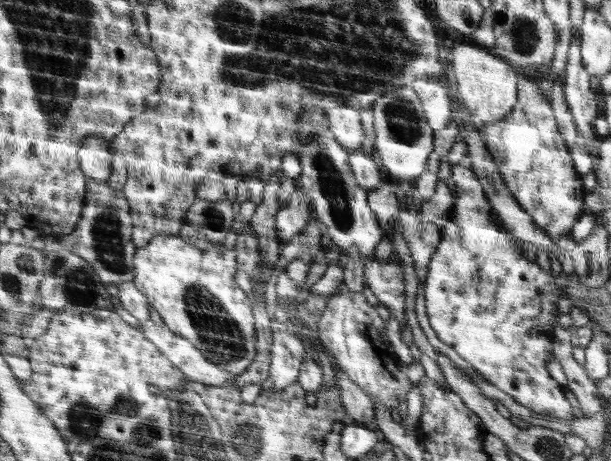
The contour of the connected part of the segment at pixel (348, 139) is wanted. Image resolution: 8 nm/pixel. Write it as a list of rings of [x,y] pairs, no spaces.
[[[341,106],[325,114],[331,133],[341,147],[350,151],[357,151],[361,148],[365,133],[359,110],[351,106]]]

